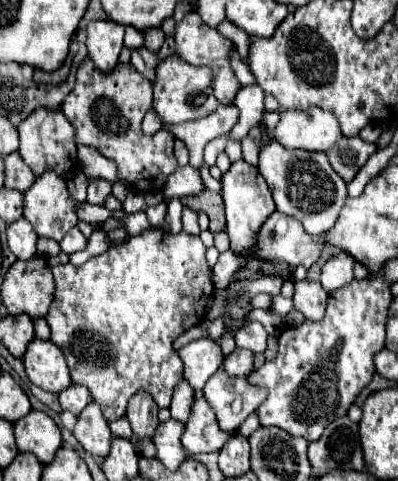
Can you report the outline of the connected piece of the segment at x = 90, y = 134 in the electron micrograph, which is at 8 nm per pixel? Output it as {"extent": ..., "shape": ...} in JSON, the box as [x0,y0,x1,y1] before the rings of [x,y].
{"extent":[60,58,178,192],"shape":[[[86,58],[76,72],[76,86],[64,98],[60,110],[70,120],[76,132],[76,146],[90,146],[114,160],[120,170],[120,180],[140,192],[158,192],[168,176],[178,168],[174,156],[174,134],[158,130],[154,136],[144,136],[140,122],[152,108],[152,84],[132,64],[118,64],[112,72],[102,72]]]}

